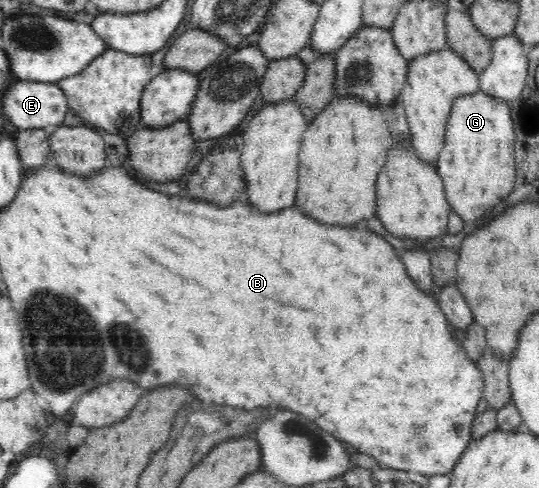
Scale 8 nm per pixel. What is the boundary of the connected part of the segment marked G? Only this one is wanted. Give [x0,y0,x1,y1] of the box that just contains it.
[436,90,515,221]

